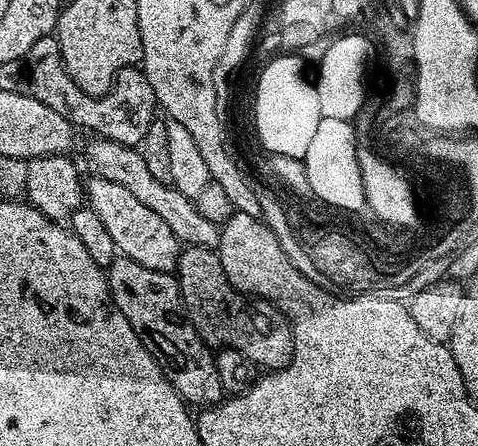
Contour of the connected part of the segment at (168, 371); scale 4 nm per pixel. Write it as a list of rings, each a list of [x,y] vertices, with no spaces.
[[[125,257],[115,258],[105,277],[115,307],[124,313],[124,317],[128,317],[128,325],[132,325],[144,349],[148,349],[158,368],[165,373],[166,380],[178,390],[187,404],[205,409],[223,402],[220,373],[214,364],[215,352],[207,347],[186,318],[177,278],[169,271],[144,269],[144,265]]]

